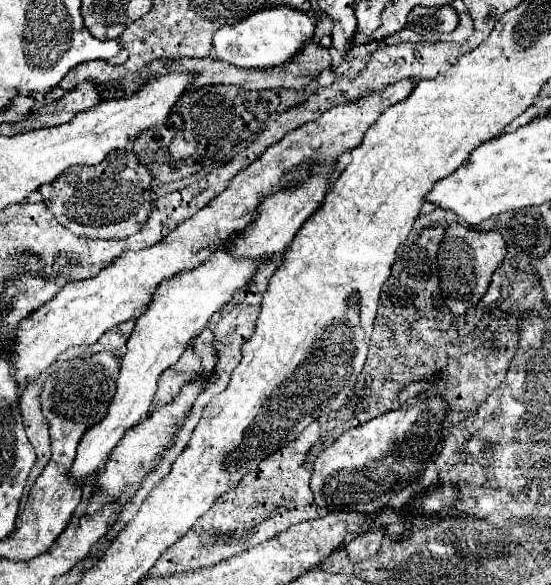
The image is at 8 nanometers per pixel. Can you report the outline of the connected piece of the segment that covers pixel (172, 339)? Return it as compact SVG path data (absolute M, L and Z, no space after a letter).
M219 249L197 269L177 273L177 277L171 277L169 281L163 281L157 287L157 293L149 309L137 319L135 329L127 341L127 351L121 357L121 371L117 377L117 393L109 405L109 411L101 423L93 425L83 435L77 447L75 463L69 473L71 477L85 479L97 471L101 461L113 451L117 441L123 437L125 429L131 429L149 413L151 399L157 391L159 375L173 363L177 363L187 345L203 331L209 317L217 313L225 303L229 303L233 295L243 285L247 285L253 273L265 263L269 263L269 259L235 259L225 249Z

